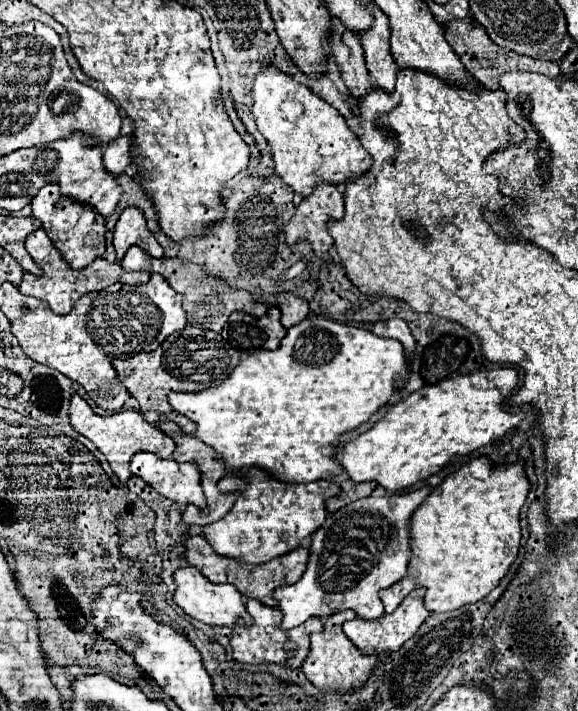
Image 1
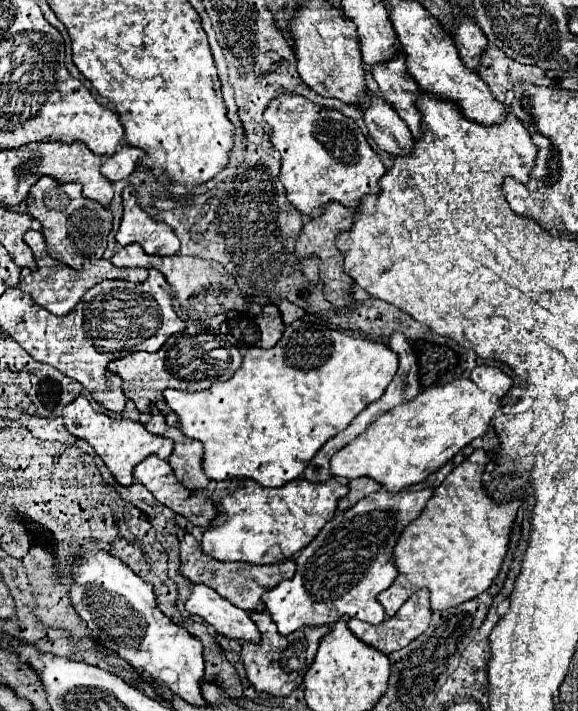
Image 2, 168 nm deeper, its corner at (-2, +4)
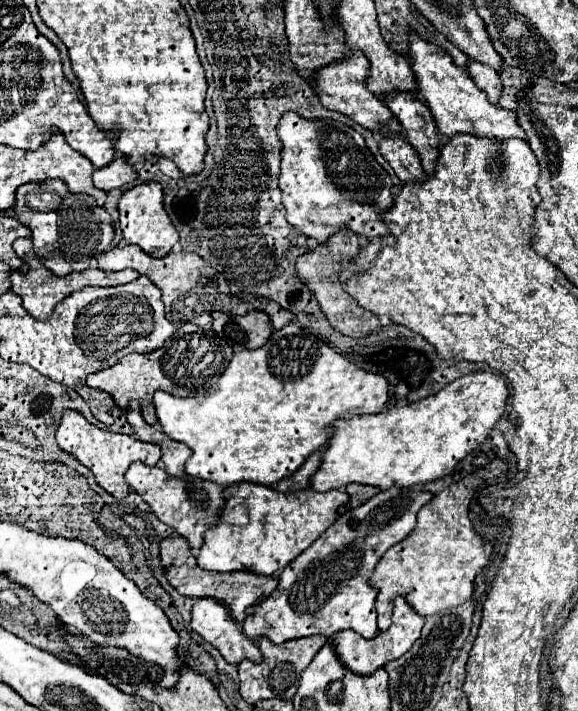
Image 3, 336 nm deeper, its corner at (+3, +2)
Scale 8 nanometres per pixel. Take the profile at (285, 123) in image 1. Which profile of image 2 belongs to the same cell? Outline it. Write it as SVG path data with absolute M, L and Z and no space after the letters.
M282 94L276 100L272 100L264 112L264 120L272 128L272 144L282 154L282 170L280 170L280 182L286 188L288 202L304 216L316 218L324 212L324 208L330 202L340 202L346 208L358 210L362 196L380 192L380 176L384 176L386 168L380 160L380 156L372 150L368 144L364 132L344 114L338 110L326 110L304 96L294 94Z

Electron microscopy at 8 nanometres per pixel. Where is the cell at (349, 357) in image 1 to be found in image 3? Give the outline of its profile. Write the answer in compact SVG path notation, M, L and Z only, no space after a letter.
M291 322L281 330L275 330L265 346L257 350L245 348L233 354L227 370L219 376L219 382L205 394L195 398L177 398L157 390L153 404L163 432L193 450L185 466L189 476L221 486L235 482L255 482L269 486L293 476L313 452L323 448L331 438L335 420L381 412L387 402L387 392L389 384L381 372L359 368L353 360L335 352L335 348L321 342L313 334L303 332Z

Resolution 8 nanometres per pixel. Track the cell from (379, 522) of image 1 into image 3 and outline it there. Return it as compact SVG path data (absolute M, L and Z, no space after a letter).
M389 488L355 510L347 510L305 552L283 568L277 590L245 618L245 634L249 638L267 636L277 644L313 634L331 638L345 628L353 628L363 638L377 636L379 628L373 606L377 588L371 586L369 578L387 548L411 534L419 508L431 498L433 494L423 490Z

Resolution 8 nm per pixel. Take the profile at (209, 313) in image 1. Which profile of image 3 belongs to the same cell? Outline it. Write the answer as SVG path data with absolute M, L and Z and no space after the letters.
M115 246L109 252L101 254L99 268L115 272L123 268L133 268L139 274L145 274L151 278L151 282L163 292L165 302L165 314L167 320L173 324L191 322L197 326L211 324L211 312L231 312L231 296L229 296L229 282L219 274L213 266L209 266L199 254L187 254L187 252L169 252L165 258L153 258L145 254L139 246Z

